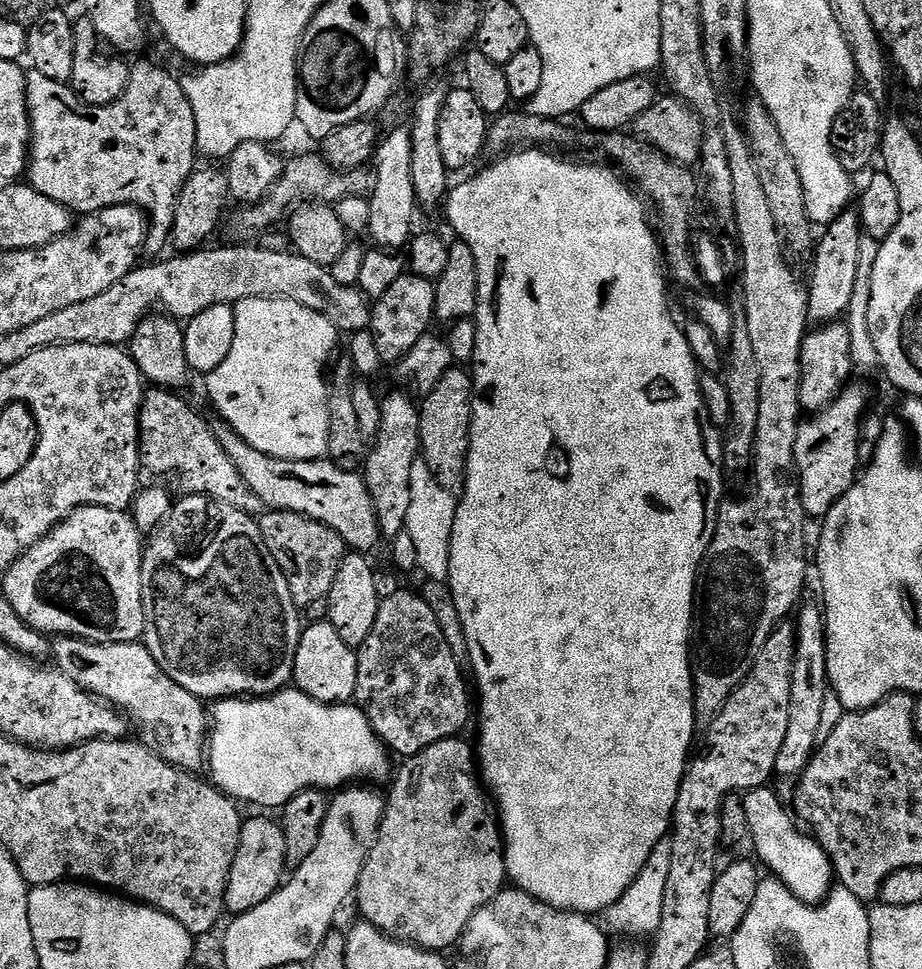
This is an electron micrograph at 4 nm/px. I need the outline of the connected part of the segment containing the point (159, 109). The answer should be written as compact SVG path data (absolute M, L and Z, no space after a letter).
M140 64L133 67L128 73L128 85L121 94L120 99L113 104L107 104L101 108L86 110L83 98L77 94L71 86L62 82L54 82L54 78L46 78L46 74L38 74L35 70L27 73L28 78L28 117L32 119L32 142L30 145L30 159L26 173L27 183L31 184L38 194L46 194L46 198L54 198L54 202L61 204L73 214L91 214L100 212L103 208L110 206L122 206L132 204L141 212L145 213L151 224L151 231L148 233L147 251L160 252L164 243L169 243L170 233L173 231L176 222L176 207L180 202L180 195L186 186L188 179L192 177L194 169L198 164L198 153L196 150L196 123L194 122L194 110L182 90L180 80L172 77L164 68L156 64Z

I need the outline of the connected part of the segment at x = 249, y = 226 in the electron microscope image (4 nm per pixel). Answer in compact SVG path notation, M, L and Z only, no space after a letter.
M308 152L305 156L296 156L284 165L284 173L280 181L270 190L270 194L262 202L245 207L240 216L240 224L248 232L264 232L272 228L280 219L287 217L297 206L305 202L319 202L334 206L346 196L367 197L371 193L374 176L371 171L356 168L353 172L337 172L324 161L323 155Z

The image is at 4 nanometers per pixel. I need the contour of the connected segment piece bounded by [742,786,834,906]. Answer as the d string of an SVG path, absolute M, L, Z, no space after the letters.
M772 786L751 788L749 792L743 793L742 799L746 806L750 844L756 847L755 859L765 869L768 867L772 871L769 873L783 882L804 904L815 906L827 900L828 893L834 887L834 869L823 846L811 835L803 836L792 825L793 813L784 809L783 802L776 797Z

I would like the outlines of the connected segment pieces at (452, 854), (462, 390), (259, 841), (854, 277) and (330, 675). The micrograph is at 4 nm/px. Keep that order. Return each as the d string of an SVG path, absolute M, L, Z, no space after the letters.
M462 739L434 742L420 753L407 757L401 768L399 765L391 781L392 789L386 792L380 833L366 858L366 866L362 866L354 893L354 904L360 907L364 915L361 917L367 923L393 940L413 944L427 952L443 953L451 944L459 945L470 918L500 893L508 874L502 829L478 775L477 753L473 745L471 748Z
M454 366L423 397L420 410L420 456L430 466L430 474L447 492L464 491L468 473L468 435L472 429L472 389L474 380L463 367Z
M256 814L260 816L252 816L243 821L240 825L240 841L238 842L238 850L234 854L234 862L230 866L230 878L226 886L226 894L224 895L224 907L229 913L239 914L241 912L249 912L254 910L254 906L262 906L262 902L266 902L266 898L270 898L277 890L282 887L282 881L285 879L286 865L288 864L288 855L286 854L286 838L284 831L280 825L279 819L273 818L268 814Z
M845 214L839 216L834 223L827 225L826 230L819 233L814 244L814 257L816 266L812 270L812 281L807 281L808 289L808 319L813 325L830 324L839 321L847 313L850 306L850 298L854 298L854 282L858 282L858 254L861 253L860 242L862 229L860 218L856 214Z
M308 624L300 634L292 679L299 691L318 702L349 703L355 694L355 683L358 679L357 649L346 646L332 624Z

